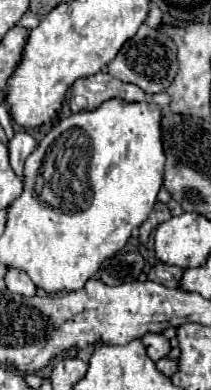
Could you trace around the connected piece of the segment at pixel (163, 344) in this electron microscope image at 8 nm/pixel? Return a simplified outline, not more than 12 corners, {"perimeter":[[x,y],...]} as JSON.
{"perimeter":[[161,333],[141,337],[153,361],[165,357],[171,347]]}

